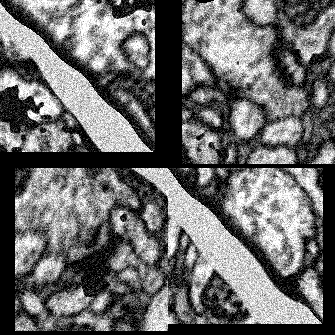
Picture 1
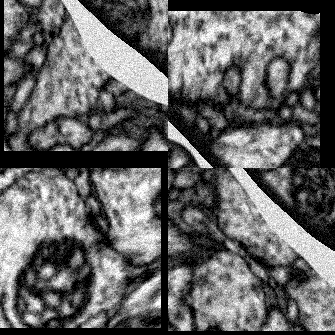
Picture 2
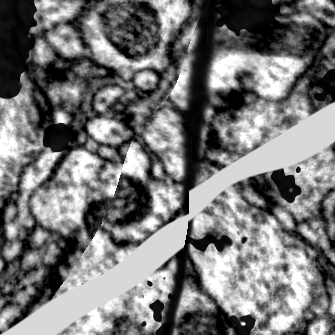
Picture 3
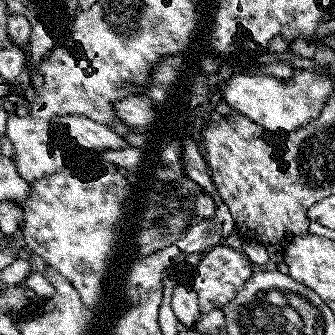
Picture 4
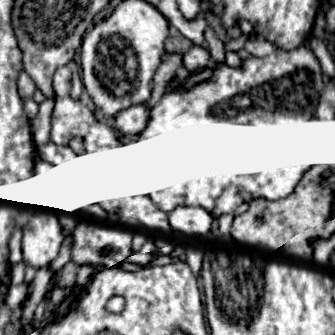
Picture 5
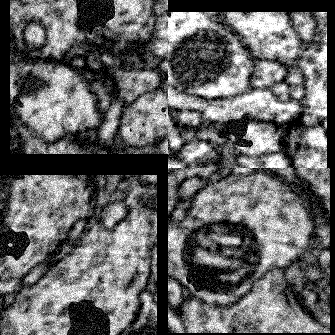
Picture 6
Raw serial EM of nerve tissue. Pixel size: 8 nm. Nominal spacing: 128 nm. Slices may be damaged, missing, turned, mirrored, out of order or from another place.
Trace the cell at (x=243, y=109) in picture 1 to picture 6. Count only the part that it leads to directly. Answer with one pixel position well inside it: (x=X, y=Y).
(x=192, y=119)

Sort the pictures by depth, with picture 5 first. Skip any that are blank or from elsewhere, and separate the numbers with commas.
5, 3, 6, 2, 4, 1

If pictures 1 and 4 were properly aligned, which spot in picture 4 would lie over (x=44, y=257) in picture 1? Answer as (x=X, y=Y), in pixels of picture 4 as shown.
(x=287, y=217)

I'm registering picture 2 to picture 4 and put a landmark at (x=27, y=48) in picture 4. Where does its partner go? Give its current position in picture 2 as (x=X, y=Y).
(x=31, y=28)

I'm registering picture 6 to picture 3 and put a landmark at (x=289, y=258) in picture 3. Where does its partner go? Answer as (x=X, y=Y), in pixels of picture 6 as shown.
(x=24, y=309)

